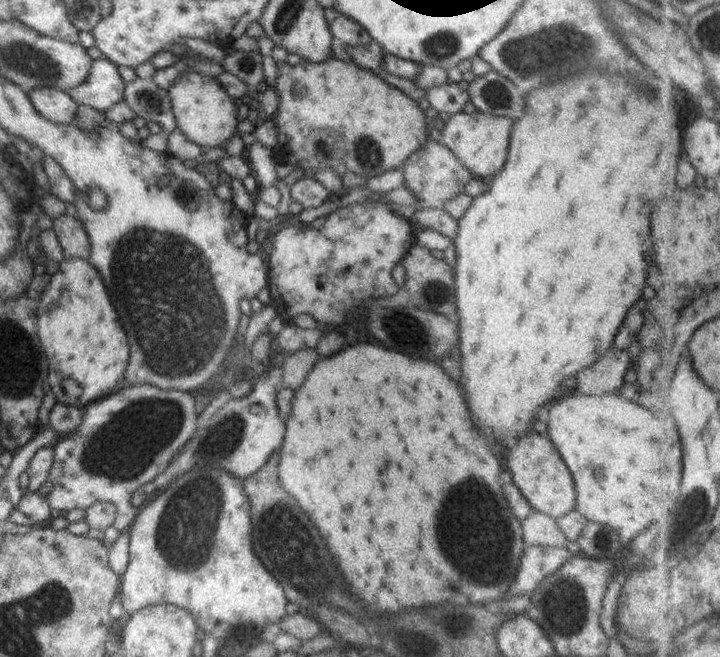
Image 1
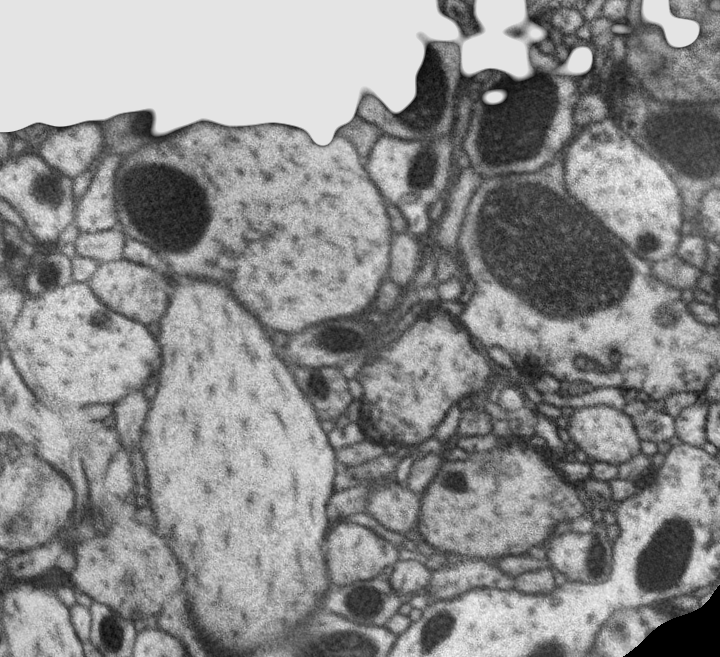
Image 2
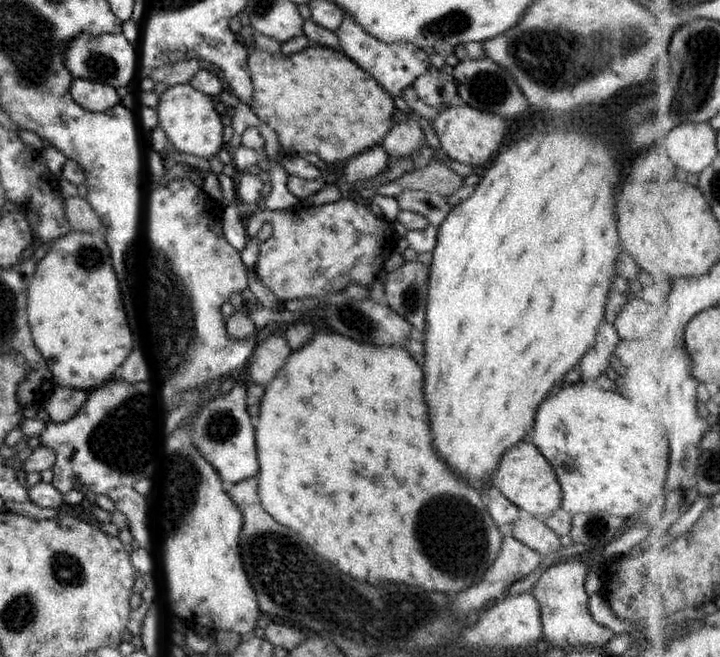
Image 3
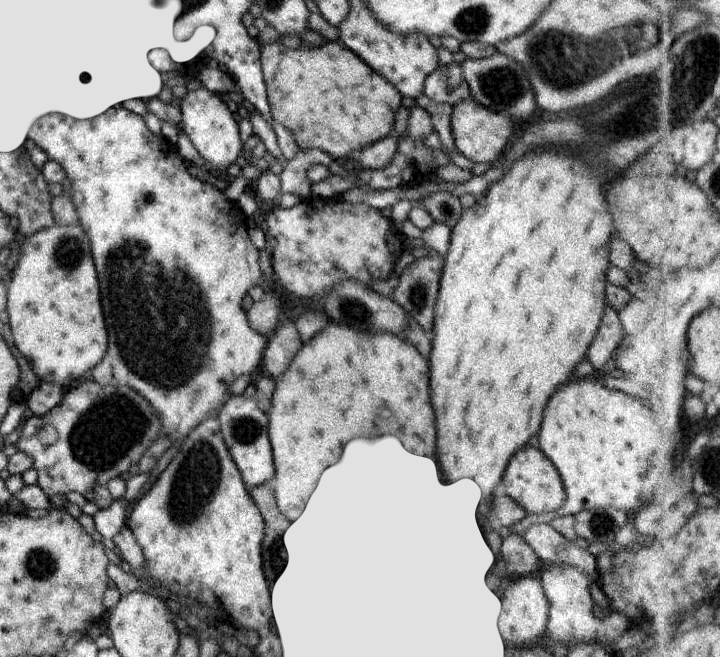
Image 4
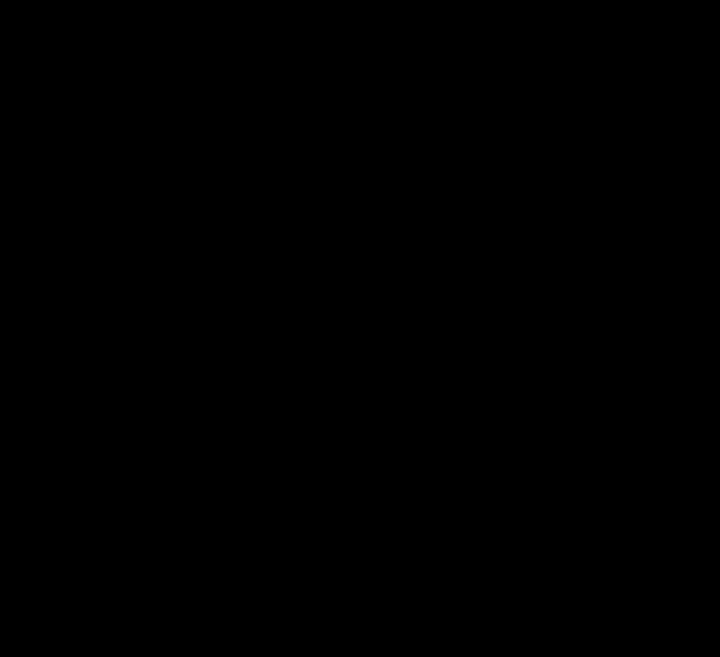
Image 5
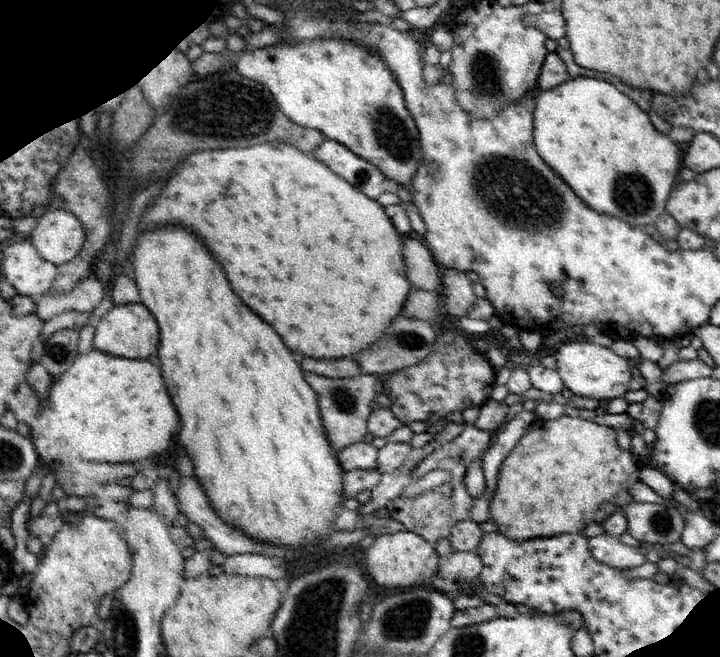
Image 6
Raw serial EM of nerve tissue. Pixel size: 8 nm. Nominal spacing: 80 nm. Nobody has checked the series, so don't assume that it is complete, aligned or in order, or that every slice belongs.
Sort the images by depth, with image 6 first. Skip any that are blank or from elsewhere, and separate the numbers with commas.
6, 4, 3, 2, 1

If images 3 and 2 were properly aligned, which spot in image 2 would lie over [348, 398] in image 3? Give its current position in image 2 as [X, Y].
[324, 269]

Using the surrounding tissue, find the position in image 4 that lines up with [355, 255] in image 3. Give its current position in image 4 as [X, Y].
[368, 255]

